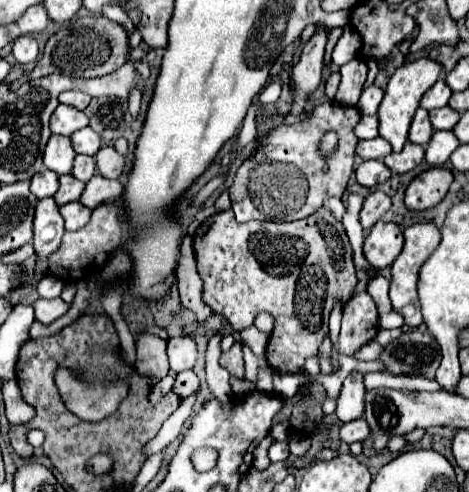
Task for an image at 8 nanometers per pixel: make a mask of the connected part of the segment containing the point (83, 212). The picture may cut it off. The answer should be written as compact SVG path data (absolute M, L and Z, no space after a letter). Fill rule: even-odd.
M81 201L61 205L59 211L61 211L63 219L65 219L65 229L67 231L77 231L77 229L81 229L83 225L89 223L89 213L91 211L85 205L81 205Z

